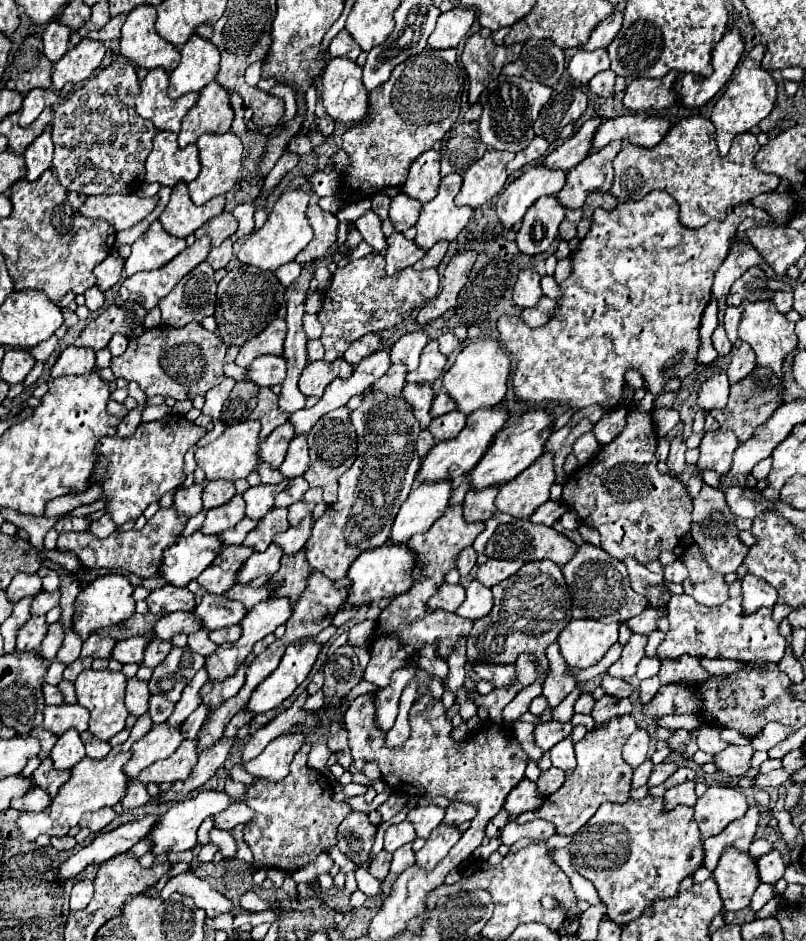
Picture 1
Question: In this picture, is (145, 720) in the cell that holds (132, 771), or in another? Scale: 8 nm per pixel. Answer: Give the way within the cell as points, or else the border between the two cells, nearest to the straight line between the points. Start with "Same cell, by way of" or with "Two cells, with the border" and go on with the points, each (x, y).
Two cells, with the border (131, 750), (133, 743), (140, 741), (151, 730), (151, 727), (154, 724)

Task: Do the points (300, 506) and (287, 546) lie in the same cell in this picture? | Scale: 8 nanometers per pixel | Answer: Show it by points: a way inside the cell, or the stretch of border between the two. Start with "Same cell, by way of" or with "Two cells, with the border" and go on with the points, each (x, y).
Two cells, with the border (290, 526), (298, 525), (306, 517), (306, 514), (313, 512)

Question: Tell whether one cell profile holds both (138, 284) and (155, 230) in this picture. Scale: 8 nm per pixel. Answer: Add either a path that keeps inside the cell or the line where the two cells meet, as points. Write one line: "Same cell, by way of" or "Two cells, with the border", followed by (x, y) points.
Two cells, with the border (127, 277), (133, 276), (138, 272), (153, 272), (154, 270), (164, 268), (166, 264), (169, 264), (169, 261), (172, 261), (188, 247)

